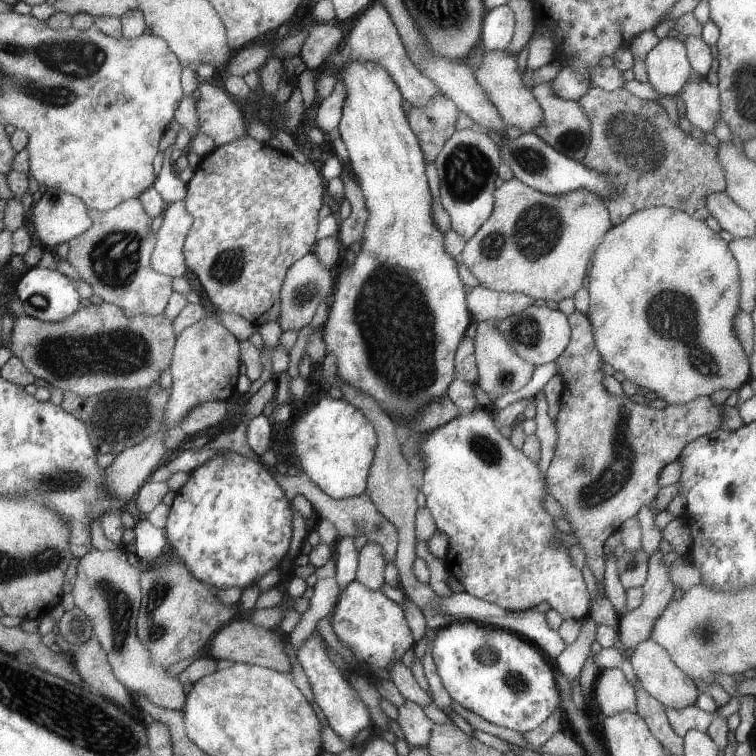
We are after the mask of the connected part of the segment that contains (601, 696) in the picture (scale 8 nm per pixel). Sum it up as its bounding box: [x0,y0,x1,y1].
[593,668,636,717]

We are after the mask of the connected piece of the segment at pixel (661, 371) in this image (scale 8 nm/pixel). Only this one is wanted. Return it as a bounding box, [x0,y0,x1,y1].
[588,206,751,404]

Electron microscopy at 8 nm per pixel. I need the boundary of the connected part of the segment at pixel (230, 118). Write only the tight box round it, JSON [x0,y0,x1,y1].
[197,80,248,146]

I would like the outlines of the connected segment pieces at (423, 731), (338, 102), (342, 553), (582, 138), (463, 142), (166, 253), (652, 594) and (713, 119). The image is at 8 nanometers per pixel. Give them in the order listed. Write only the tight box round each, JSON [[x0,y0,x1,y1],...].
[[396,700,434,746],[316,79,348,134],[336,536,360,595],[532,81,590,161],[435,128,500,242],[151,200,195,278],[619,548,675,657],[675,78,721,133]]

